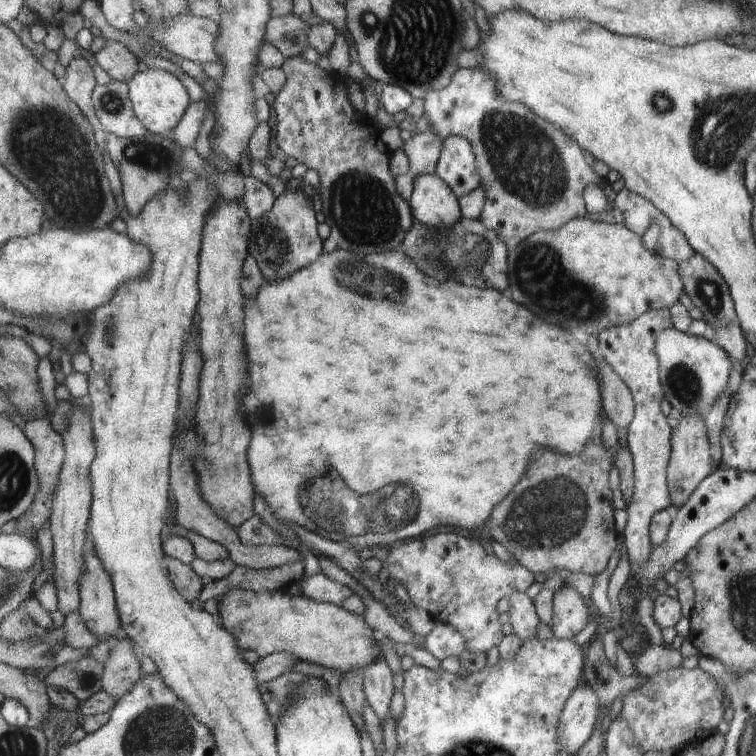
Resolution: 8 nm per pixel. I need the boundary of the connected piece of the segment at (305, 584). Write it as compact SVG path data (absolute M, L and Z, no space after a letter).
M323 573L312 576L302 576L292 584L305 595L306 598L314 599L314 602L325 602L340 605L346 598L352 596L354 592L350 587L345 586L339 581L327 577Z

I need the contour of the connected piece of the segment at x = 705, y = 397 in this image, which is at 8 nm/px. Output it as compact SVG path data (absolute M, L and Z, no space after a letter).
M675 327L666 328L657 334L656 351L666 400L672 408L677 408L682 416L696 414L698 418L705 419L712 406L726 392L730 369L735 362L720 345L715 345L704 337L681 332Z

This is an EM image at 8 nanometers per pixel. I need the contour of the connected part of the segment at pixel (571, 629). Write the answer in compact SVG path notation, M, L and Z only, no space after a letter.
M570 585L554 592L551 629L554 639L571 639L582 631L590 618L590 601Z

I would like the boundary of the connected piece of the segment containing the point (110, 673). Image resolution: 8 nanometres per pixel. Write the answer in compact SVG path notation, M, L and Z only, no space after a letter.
M130 637L112 645L104 676L104 691L122 700L144 675Z

